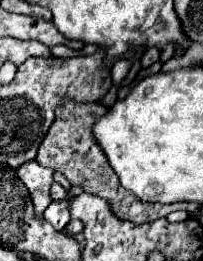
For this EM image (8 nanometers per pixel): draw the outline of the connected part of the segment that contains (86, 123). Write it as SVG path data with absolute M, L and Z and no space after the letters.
M65 100L63 108L59 108L55 122L51 124L51 130L47 132L47 136L43 138L41 146L39 146L39 154L37 154L37 162L41 166L47 166L51 170L61 172L71 186L81 186L85 192L95 194L103 200L107 200L111 204L113 214L119 220L131 220L131 222L145 222L147 210L143 210L143 202L139 198L135 198L129 190L125 190L119 180L117 174L111 170L105 152L101 150L101 146L97 146L97 140L93 138L93 124L95 120L103 118L107 114L107 108L93 102L93 104L77 104L73 100Z

